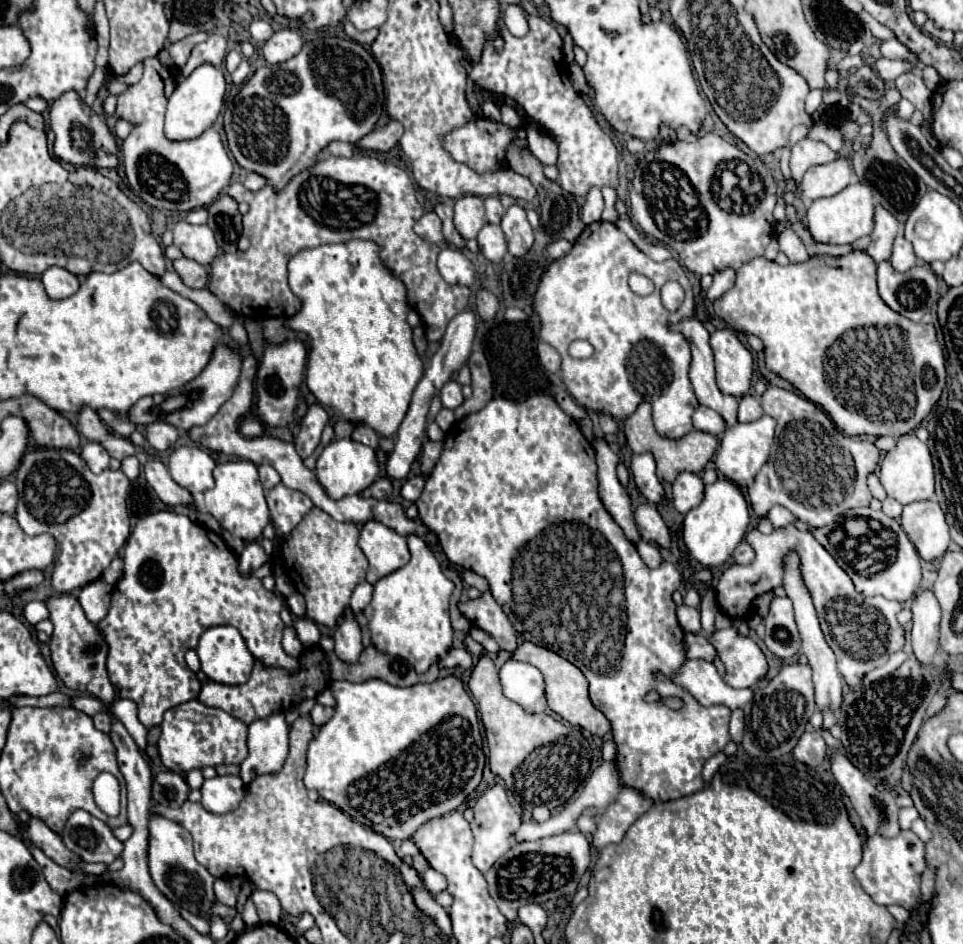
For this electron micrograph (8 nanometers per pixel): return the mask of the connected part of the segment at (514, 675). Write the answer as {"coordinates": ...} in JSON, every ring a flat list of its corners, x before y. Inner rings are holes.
{"coordinates":[[506,659,500,667,500,683,504,687,504,695,520,703,526,711,548,711,544,677,534,665]]}

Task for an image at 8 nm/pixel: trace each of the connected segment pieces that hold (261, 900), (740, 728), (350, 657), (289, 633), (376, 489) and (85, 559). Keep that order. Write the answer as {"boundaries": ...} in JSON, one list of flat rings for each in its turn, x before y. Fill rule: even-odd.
{"boundaries":[[[254,889,254,893,252,893,250,899,256,903,258,915,260,915,262,923,278,925,282,921,282,907,280,907,280,901,276,899,276,895,272,895,268,891]],[[736,709,732,711,730,723,729,723,729,733,731,739,735,741,736,744,740,744,745,728,745,715,742,709]],[[346,611,342,623,336,627,336,633,334,633,334,653,344,663,356,663,362,649,364,647,360,639,360,627,352,611]],[[290,627,284,629,284,641,282,641,282,645,284,645,284,651,286,651,290,657,300,657,302,651,304,651,304,645,298,641,294,629,290,629]],[[388,477,378,479,376,483,372,483,372,487,364,491,366,497,374,497,374,499,386,499,390,493,392,493,392,481]],[[38,449,24,455,14,481,18,487,16,519,20,527,28,535,50,533,60,543,60,555,52,573,54,591,74,593,96,581,130,535,126,509,128,477,112,469,98,475,92,473,76,451]]]}

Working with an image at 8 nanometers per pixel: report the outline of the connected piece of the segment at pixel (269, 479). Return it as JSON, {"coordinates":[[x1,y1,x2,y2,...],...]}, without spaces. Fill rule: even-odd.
{"coordinates":[[260,465,258,467,258,473,260,473,260,481,264,485,264,489,272,489,280,483,280,475,274,467,268,467,268,465]]}

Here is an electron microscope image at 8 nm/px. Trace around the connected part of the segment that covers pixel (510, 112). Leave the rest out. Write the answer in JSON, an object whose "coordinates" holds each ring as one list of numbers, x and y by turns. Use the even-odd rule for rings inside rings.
{"coordinates":[[502,105,502,107,500,107,500,113,502,113,502,125,506,125,506,127,510,127,510,129,518,129,518,127,522,125,522,119,518,117,518,113,516,113,512,107]]}

